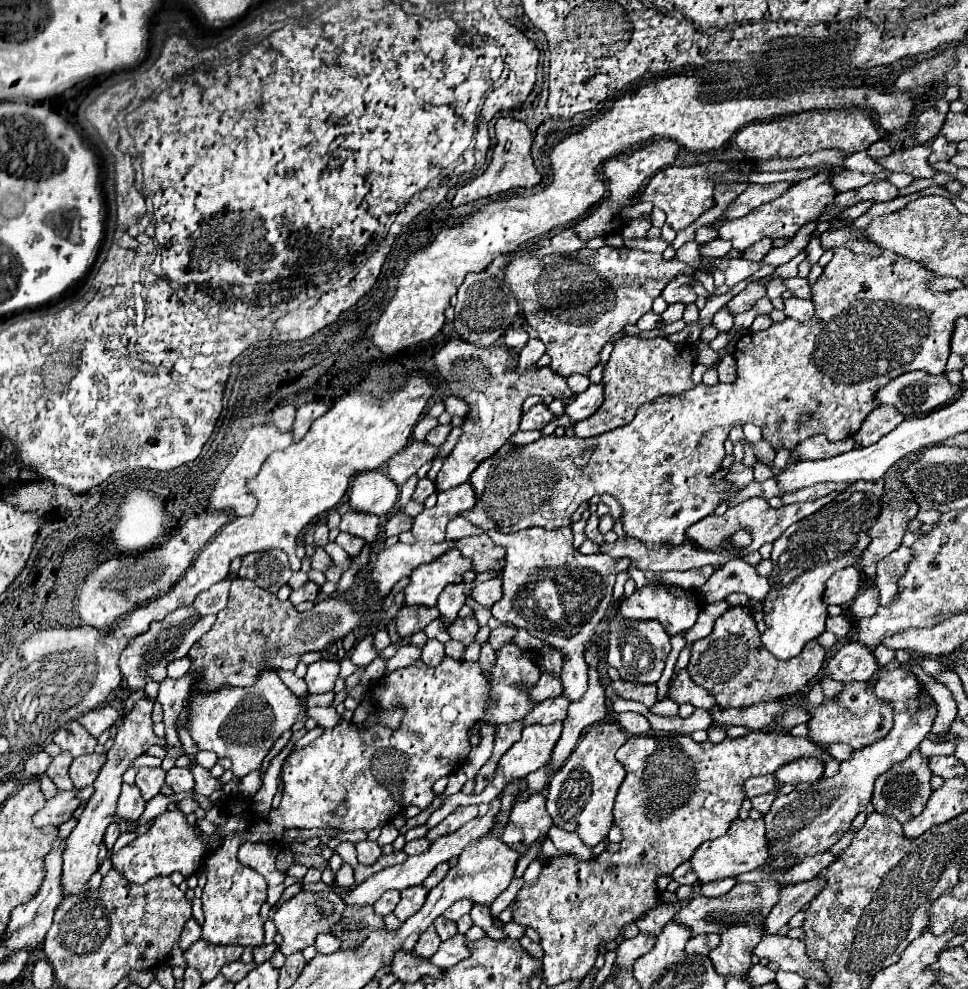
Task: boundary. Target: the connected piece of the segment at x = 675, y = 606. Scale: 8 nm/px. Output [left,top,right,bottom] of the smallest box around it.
[618,585,702,635]

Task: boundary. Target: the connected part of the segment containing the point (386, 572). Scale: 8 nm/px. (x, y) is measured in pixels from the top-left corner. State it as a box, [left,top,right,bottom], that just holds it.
[370,541,452,595]

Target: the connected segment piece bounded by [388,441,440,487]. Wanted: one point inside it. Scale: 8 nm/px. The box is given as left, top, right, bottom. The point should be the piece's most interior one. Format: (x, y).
(404, 464)

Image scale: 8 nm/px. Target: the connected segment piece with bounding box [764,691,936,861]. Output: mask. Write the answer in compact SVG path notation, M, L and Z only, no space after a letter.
M922 691L920 709L914 715L910 713L896 715L892 731L886 737L878 739L876 743L854 751L848 761L840 763L840 771L834 777L830 779L822 777L820 781L812 783L808 791L800 789L788 795L778 795L772 803L770 813L764 815L772 859L778 857L784 849L788 849L796 857L796 861L802 861L806 855L824 853L826 849L830 849L850 829L854 817L860 811L864 811L866 805L870 803L874 781L882 773L886 773L892 765L904 761L920 745L920 741L930 733L934 717L936 705L932 697L926 691Z

